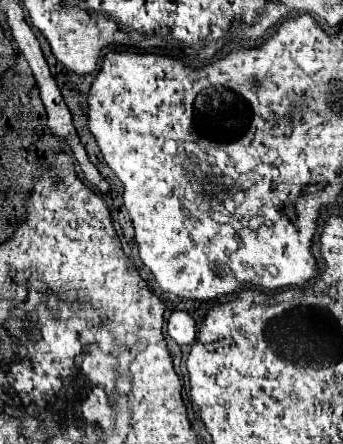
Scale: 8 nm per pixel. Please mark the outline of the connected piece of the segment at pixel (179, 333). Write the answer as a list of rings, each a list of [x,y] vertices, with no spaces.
[[[173,312],[167,322],[167,332],[177,344],[193,344],[195,320],[187,312]]]

